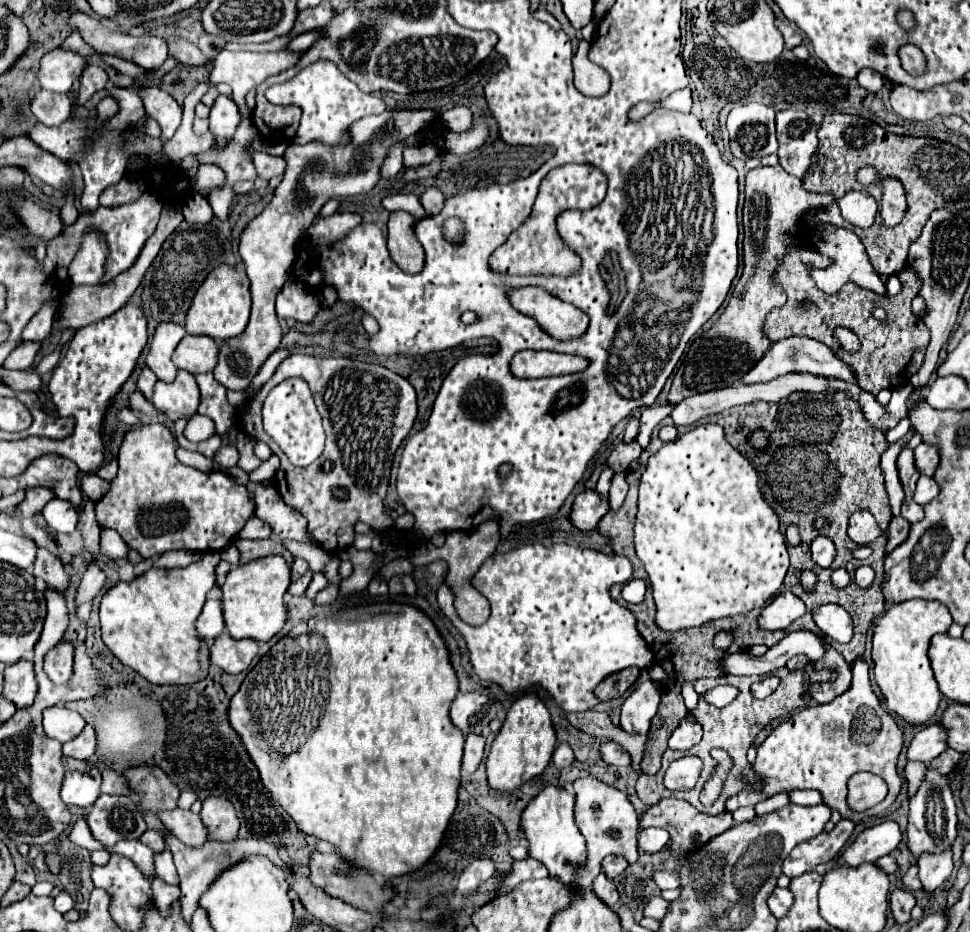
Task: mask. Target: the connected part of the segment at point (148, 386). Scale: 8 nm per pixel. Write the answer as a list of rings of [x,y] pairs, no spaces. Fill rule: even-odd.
[[[145,367],[145,369],[141,371],[141,377],[139,377],[139,381],[137,381],[137,387],[139,387],[139,391],[145,395],[147,401],[151,401],[151,397],[153,397],[155,381],[157,381],[157,377],[151,373],[149,367]]]

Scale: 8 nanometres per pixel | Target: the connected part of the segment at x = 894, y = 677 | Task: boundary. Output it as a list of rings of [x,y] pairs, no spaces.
[[[909,599],[905,603],[895,603],[875,623],[871,659],[875,663],[877,685],[881,687],[889,709],[913,725],[925,723],[937,711],[941,693],[933,677],[927,649],[931,637],[935,633],[945,633],[951,623],[953,617],[943,603],[923,599]]]

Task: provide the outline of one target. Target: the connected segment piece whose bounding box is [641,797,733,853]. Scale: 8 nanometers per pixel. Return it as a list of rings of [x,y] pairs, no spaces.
[[[675,797],[663,799],[663,801],[659,801],[659,805],[651,805],[649,811],[641,817],[641,827],[663,827],[665,831],[669,831],[673,853],[687,853],[691,849],[699,849],[699,845],[703,845],[711,837],[731,829],[731,825],[733,825],[733,817],[731,817],[729,811],[723,811],[723,813],[719,813],[715,817],[703,815],[691,803],[675,799]]]

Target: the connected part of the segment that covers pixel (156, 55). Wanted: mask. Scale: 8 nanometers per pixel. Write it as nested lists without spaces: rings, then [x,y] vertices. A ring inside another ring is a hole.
[[[81,11],[71,17],[71,25],[81,31],[83,41],[91,45],[97,53],[107,53],[131,61],[143,69],[161,67],[167,59],[167,43],[161,37],[133,37],[119,29],[111,29],[107,23],[95,21]]]

